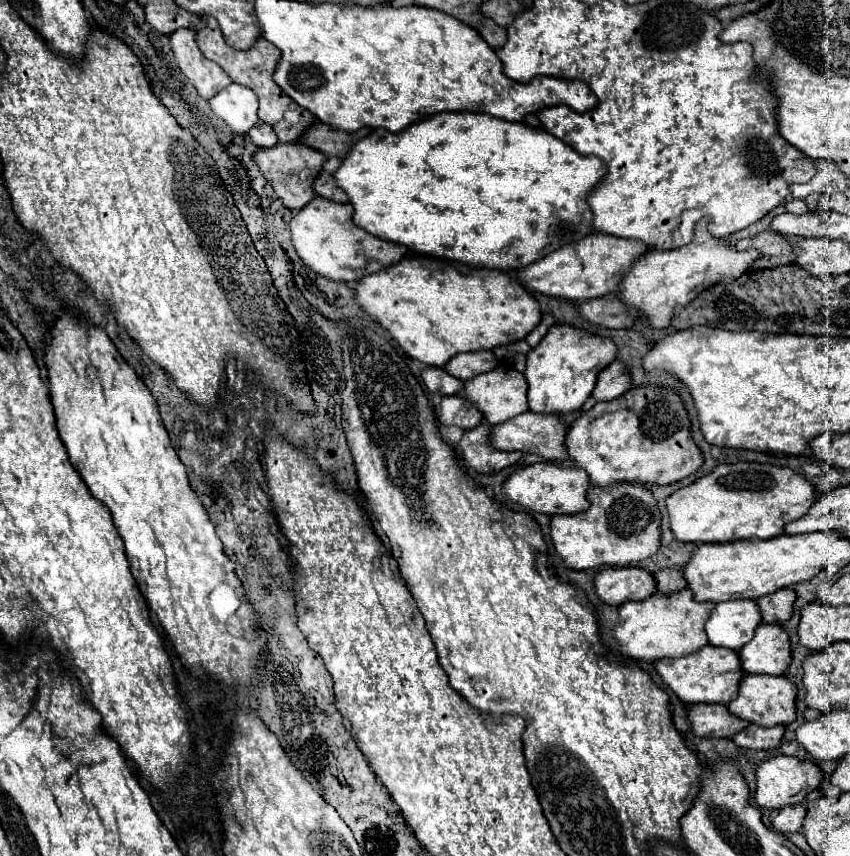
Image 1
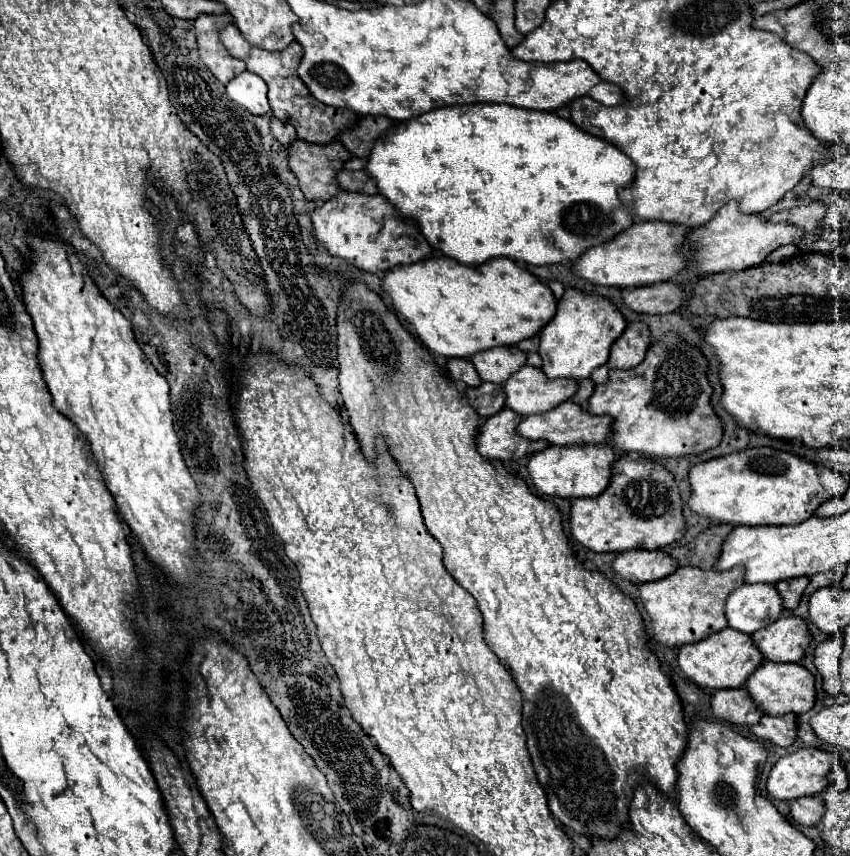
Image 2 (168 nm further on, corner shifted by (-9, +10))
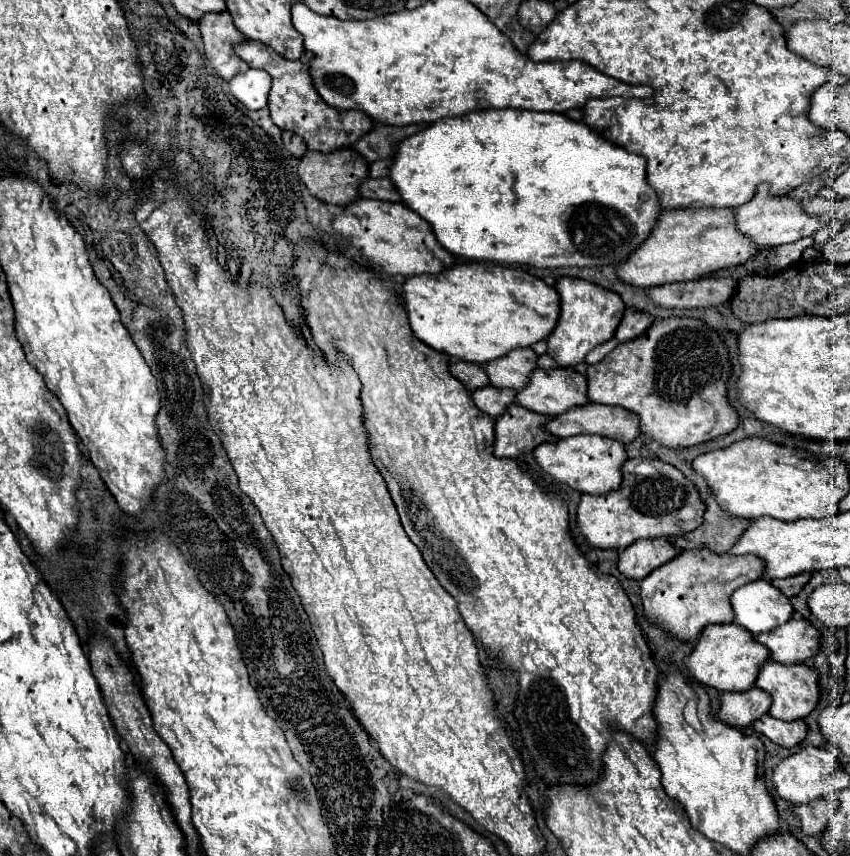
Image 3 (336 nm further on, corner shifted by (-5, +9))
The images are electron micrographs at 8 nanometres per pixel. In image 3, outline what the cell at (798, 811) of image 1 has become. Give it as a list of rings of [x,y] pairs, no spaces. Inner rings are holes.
[[[824,798],[804,804],[804,806],[796,806],[796,814],[800,816],[800,822],[802,822],[802,832],[810,836],[824,832],[826,822],[828,822],[826,810],[828,810],[828,802]]]

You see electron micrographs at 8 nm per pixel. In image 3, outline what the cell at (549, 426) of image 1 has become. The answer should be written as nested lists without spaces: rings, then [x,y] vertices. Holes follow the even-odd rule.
[[[586,404],[572,408],[546,424],[546,428],[558,438],[570,438],[576,434],[600,434],[614,438],[622,444],[630,444],[638,432],[638,414],[626,412],[622,406]]]

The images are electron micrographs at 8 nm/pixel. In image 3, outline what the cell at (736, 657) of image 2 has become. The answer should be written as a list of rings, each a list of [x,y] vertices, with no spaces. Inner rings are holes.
[[[710,624],[704,628],[694,652],[686,658],[690,674],[704,686],[712,686],[720,692],[744,692],[754,688],[760,666],[770,658],[770,652],[760,642],[754,642],[752,634],[738,624]]]

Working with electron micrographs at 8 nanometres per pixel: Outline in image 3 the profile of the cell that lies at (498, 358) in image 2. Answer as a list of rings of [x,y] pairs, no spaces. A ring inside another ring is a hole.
[[[516,348],[510,354],[488,362],[484,368],[492,386],[522,390],[528,384],[532,370],[536,368],[536,360],[538,354],[534,354],[532,348]]]

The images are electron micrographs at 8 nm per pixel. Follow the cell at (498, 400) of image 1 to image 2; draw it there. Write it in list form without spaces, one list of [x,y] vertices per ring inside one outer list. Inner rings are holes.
[[[524,365],[502,383],[506,407],[520,415],[534,415],[554,409],[576,393],[576,383],[566,379],[548,379],[536,367]]]

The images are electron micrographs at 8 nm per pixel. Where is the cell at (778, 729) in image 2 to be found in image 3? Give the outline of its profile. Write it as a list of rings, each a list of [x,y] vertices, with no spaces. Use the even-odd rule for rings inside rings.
[[[764,714],[760,720],[756,720],[754,730],[768,736],[774,744],[778,744],[782,748],[792,748],[792,746],[800,744],[808,734],[808,726],[804,720],[784,722],[770,714]]]

